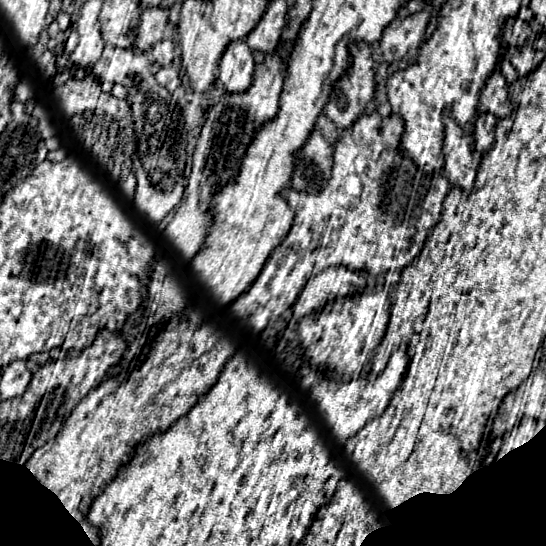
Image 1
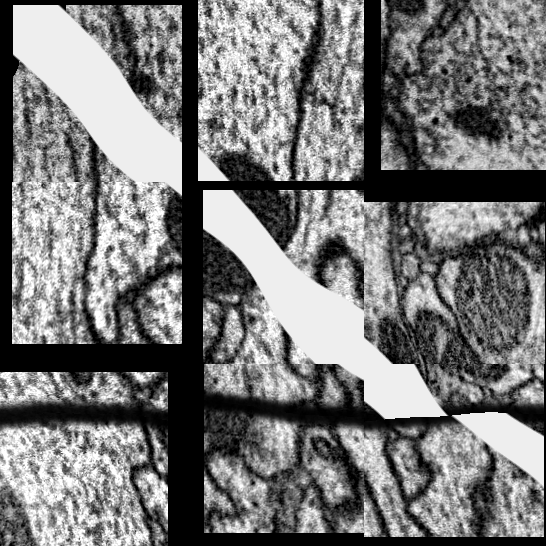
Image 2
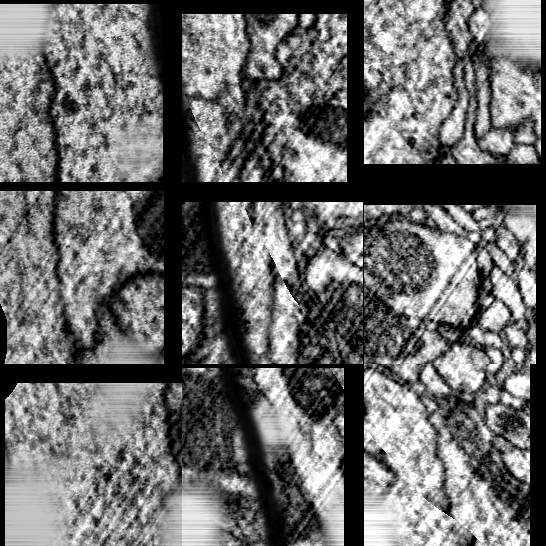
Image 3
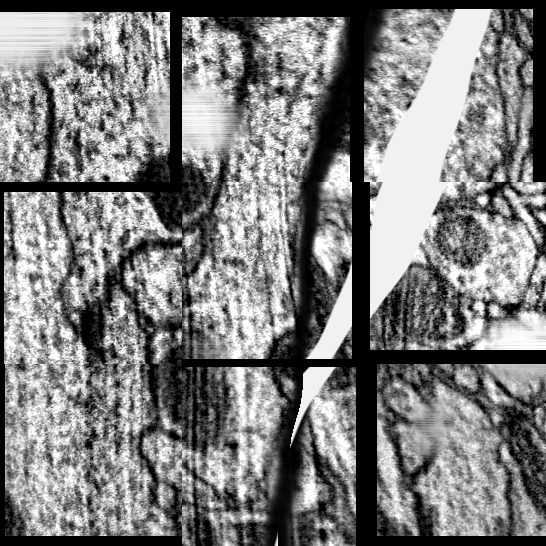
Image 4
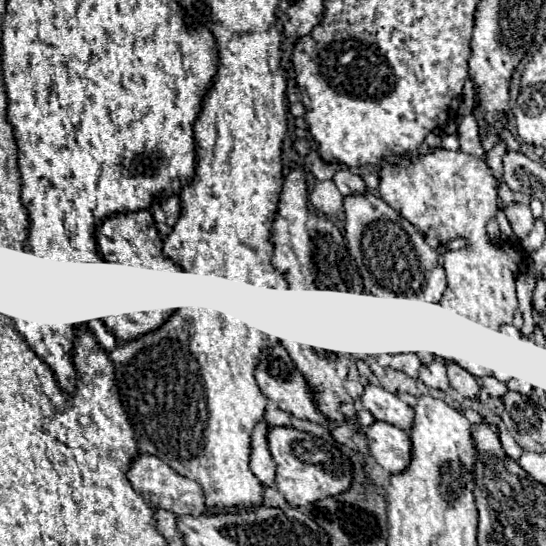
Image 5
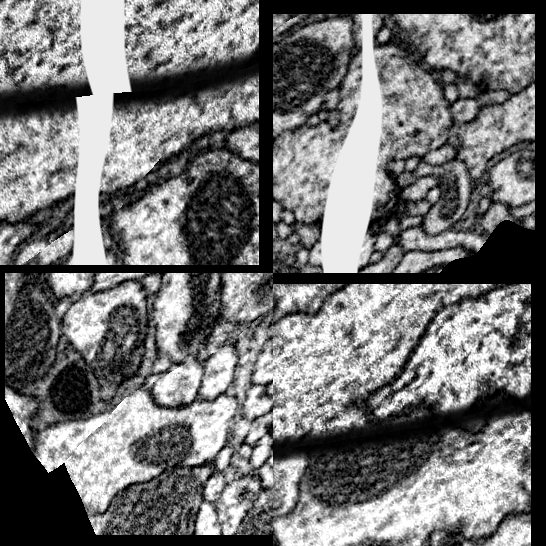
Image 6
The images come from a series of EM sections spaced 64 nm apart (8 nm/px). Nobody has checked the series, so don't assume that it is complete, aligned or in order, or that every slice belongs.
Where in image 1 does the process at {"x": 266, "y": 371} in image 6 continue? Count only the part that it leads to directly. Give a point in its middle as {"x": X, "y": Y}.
{"x": 167, "y": 76}

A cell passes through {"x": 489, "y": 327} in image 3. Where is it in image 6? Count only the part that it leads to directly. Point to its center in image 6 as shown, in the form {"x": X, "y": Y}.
{"x": 419, "y": 191}

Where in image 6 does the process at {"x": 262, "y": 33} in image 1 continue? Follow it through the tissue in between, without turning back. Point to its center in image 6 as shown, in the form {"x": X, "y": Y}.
{"x": 177, "y": 387}

